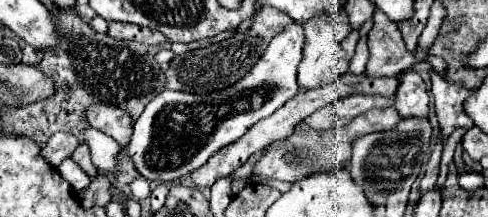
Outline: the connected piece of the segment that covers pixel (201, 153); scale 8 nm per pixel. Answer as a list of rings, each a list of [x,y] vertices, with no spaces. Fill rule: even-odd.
[[[293,21],[277,37],[273,37],[273,41],[269,43],[263,57],[257,61],[253,71],[249,75],[245,75],[245,79],[235,83],[233,87],[229,87],[225,91],[215,91],[209,95],[191,95],[191,93],[167,91],[167,89],[157,93],[153,97],[153,101],[149,101],[149,105],[145,107],[141,117],[135,121],[131,143],[127,147],[127,155],[135,163],[137,171],[149,181],[177,181],[181,175],[191,173],[191,171],[199,169],[201,165],[205,165],[213,153],[217,153],[221,147],[237,141],[243,133],[247,133],[247,129],[251,125],[269,117],[275,109],[279,109],[291,97],[297,95],[297,91],[299,91],[297,67],[303,57],[303,47],[305,47],[303,23]]]

